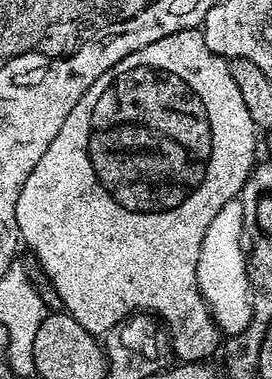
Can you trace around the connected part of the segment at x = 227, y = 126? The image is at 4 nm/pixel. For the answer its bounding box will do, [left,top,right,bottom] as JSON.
[16,29,256,362]

